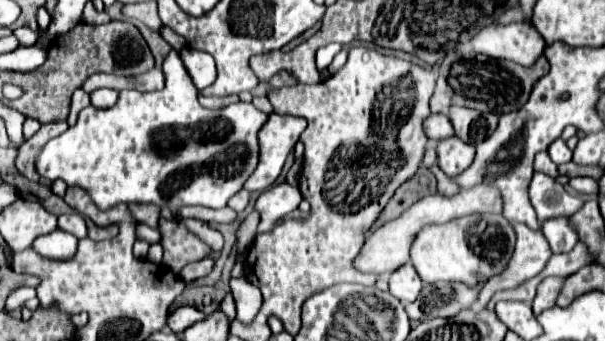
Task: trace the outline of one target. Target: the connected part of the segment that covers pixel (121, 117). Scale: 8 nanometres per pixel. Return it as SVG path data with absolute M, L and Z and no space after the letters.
M171 50L163 62L163 74L165 74L165 88L159 90L159 92L137 92L137 90L123 90L119 94L119 102L111 108L95 108L95 106L87 106L81 114L79 114L79 120L75 126L71 126L67 132L63 132L61 136L49 140L41 154L37 156L37 162L35 162L35 168L39 172L41 178L49 180L49 182L55 182L57 178L63 180L67 186L77 186L77 188L83 188L91 200L97 204L99 210L111 210L115 208L117 204L155 204L159 208L167 206L175 218L179 218L179 208L183 206L207 206L207 208L225 208L227 202L239 192L243 190L243 184L247 182L247 178L255 172L257 168L257 162L259 162L259 140L257 140L257 134L259 130L263 128L263 124L267 122L267 114L263 114L261 110L257 110L253 104L245 104L245 102L237 102L237 104L229 104L227 108L223 110L209 110L209 108L203 108L199 102L197 102L197 90L195 90L195 84L191 80L191 76L187 74L179 54L175 50Z

